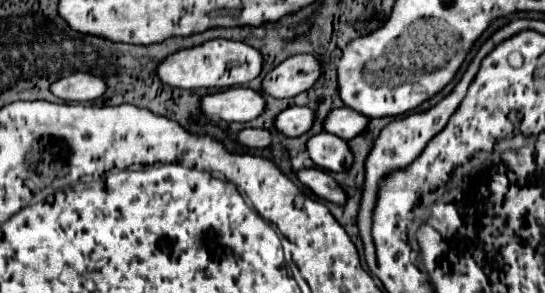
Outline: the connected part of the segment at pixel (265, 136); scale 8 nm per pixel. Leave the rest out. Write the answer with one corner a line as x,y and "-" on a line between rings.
243,128
235,136
237,144
249,146
249,148
265,148
271,144
271,134
269,130
259,130
259,128

